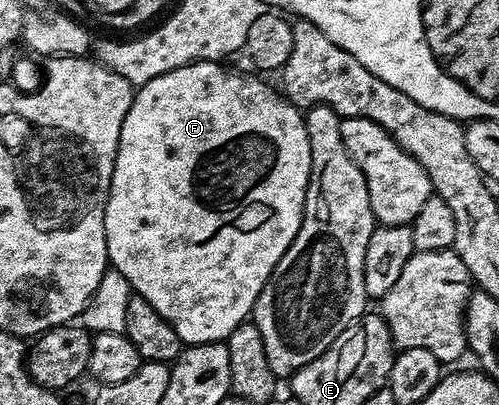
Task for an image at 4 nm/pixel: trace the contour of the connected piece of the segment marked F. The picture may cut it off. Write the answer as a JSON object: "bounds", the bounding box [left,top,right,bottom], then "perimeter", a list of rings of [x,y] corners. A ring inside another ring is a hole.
{"bounds":[105,61,311,346],"perimeter":[[[194,61],[191,64],[179,66],[167,74],[157,75],[155,78],[149,79],[143,86],[134,90],[131,106],[125,115],[125,123],[121,123],[119,146],[117,147],[117,155],[113,163],[113,175],[111,176],[111,186],[109,187],[109,199],[105,207],[105,239],[107,240],[107,260],[110,268],[121,271],[121,275],[125,275],[125,279],[131,284],[132,290],[138,296],[144,297],[149,303],[153,303],[157,315],[161,315],[161,319],[165,319],[175,328],[175,334],[183,340],[184,346],[213,343],[214,341],[226,342],[227,336],[238,325],[242,325],[244,321],[252,316],[257,299],[261,295],[261,291],[265,287],[269,275],[273,275],[273,271],[277,267],[281,255],[285,255],[285,251],[289,251],[289,247],[301,227],[301,223],[303,222],[303,208],[305,207],[305,199],[307,198],[307,184],[311,178],[311,152],[309,151],[309,135],[305,131],[305,123],[303,122],[304,114],[296,105],[291,104],[276,86],[275,90],[273,86],[266,85],[261,78],[254,77],[254,75],[259,75],[256,75],[254,72],[251,72],[252,74],[238,73],[237,70],[226,69],[225,66],[227,65],[219,61]]]}

